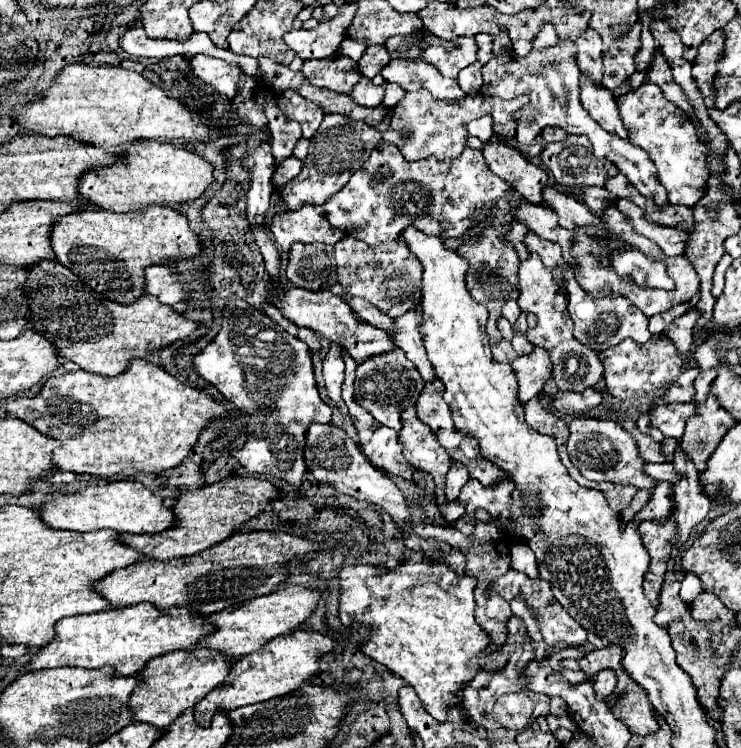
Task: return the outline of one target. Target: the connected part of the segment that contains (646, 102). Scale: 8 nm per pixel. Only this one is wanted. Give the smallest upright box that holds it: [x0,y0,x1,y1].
[616,83,708,207]

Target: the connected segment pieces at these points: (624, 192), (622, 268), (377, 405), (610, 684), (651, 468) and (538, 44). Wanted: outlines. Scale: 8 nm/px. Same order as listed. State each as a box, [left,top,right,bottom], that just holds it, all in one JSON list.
[[604,173,628,199],[614,249,674,289],[354,349,424,431],[588,669,616,703],[644,463,680,483],[532,23,560,51]]

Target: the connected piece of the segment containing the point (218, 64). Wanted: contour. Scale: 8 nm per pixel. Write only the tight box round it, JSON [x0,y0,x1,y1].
[190,55,240,99]

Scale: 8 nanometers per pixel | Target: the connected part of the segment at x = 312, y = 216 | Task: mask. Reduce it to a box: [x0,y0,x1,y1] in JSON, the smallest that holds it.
[270,205,344,251]

